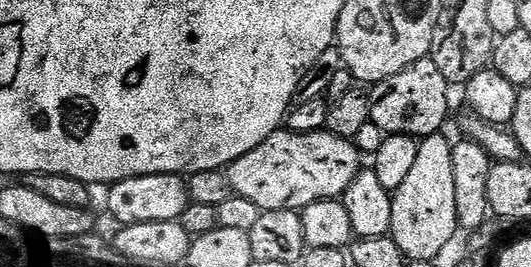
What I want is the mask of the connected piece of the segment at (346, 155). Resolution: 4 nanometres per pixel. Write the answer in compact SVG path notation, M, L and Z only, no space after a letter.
M278 129L251 153L239 157L227 168L232 194L247 197L263 211L296 211L315 202L340 200L345 190L363 170L356 142L332 135L327 129L302 135Z

